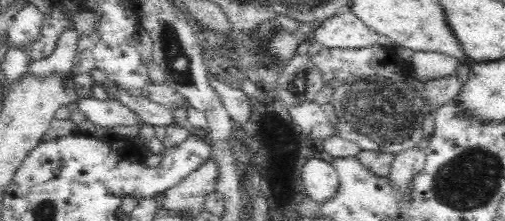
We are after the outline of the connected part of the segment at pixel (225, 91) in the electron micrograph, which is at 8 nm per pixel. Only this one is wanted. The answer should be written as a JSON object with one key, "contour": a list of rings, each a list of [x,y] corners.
{"contour":[[[207,71],[206,80],[209,86],[213,88],[215,94],[222,101],[222,106],[227,110],[231,119],[239,126],[242,126],[249,117],[250,105],[247,96],[241,90],[234,89],[226,83],[217,80],[215,76]]]}

